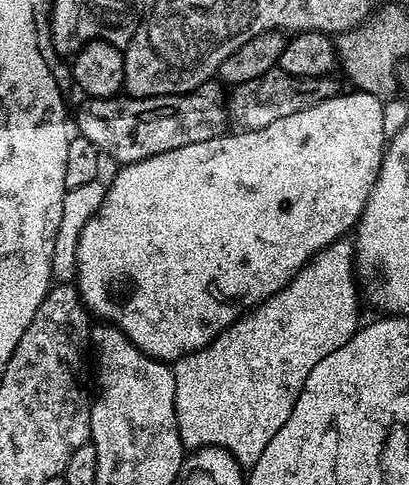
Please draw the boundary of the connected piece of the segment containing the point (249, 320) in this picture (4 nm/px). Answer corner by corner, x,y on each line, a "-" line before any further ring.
348,237
339,238
329,243
328,246
317,251
308,259
305,267
292,278
279,292
272,294
269,299
252,310
241,315
237,321
228,326
226,330
212,342
207,343
203,349
190,354
182,354
176,362
172,363
175,376
175,416
181,432
181,440
189,448
202,446
218,446
226,450
242,468
251,468
263,456
263,448
271,444
271,436
287,424
287,416
291,416
291,408
295,408
295,400
299,400
299,392
303,392
303,384
307,384
307,376
311,376
311,368
323,360
323,356
331,356
335,348
343,348
351,340
353,333
359,329
357,322
357,286
353,283
353,270
355,271
355,246

